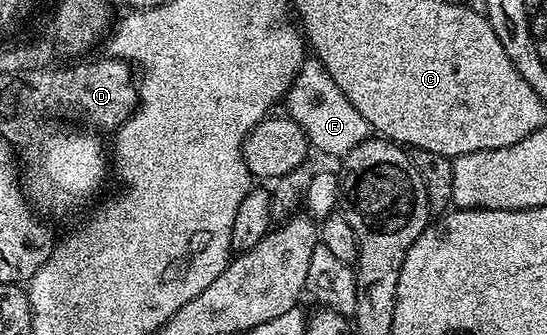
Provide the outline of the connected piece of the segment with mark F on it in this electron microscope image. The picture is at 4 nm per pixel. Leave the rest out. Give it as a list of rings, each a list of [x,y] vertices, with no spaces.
[[[316,59],[303,62],[292,87],[285,95],[285,105],[287,116],[306,132],[308,142],[316,151],[318,149],[328,155],[343,157],[370,135],[369,125],[360,111],[348,102],[348,97]]]

